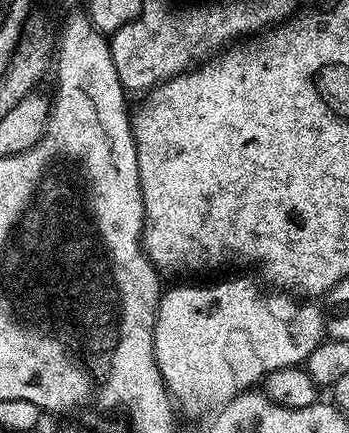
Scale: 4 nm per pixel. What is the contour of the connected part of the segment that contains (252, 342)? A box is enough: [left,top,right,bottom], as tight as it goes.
[154,275,328,415]

